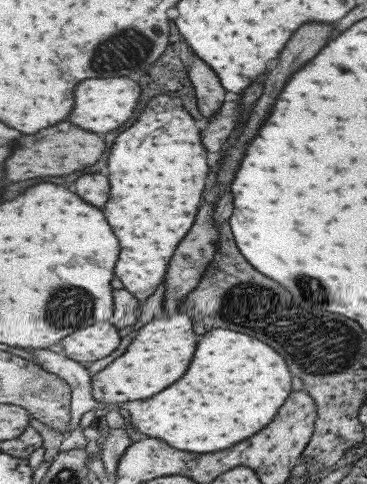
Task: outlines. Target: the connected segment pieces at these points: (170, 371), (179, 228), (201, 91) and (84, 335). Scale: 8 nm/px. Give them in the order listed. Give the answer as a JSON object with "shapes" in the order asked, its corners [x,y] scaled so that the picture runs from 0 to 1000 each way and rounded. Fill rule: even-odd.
{"shapes":[[[[504,647],[433,649],[417,657],[371,686],[362,705],[324,740],[251,779],[253,820],[281,833],[330,837],[346,829],[409,824],[411,818],[422,818],[422,814],[444,810],[450,802],[471,798],[477,789],[488,789],[510,773],[515,752],[537,727],[537,686],[526,678],[531,678],[531,669],[526,669],[523,653]]],[[[428,198],[417,219],[401,219],[390,236],[379,240],[379,252],[341,269],[297,322],[297,355],[302,355],[302,413],[292,421],[292,450],[319,475],[319,488],[330,492],[330,508],[341,517],[330,521],[330,541],[319,545],[319,574],[335,585],[341,597],[362,603],[384,624],[428,603],[439,583],[452,579],[460,548],[474,533],[482,508],[510,488],[510,479],[526,471],[537,455],[537,438],[553,413],[553,401],[564,393],[569,372],[569,326],[564,306],[553,298],[553,269],[537,260],[537,248],[526,236],[493,219],[477,202],[460,198]]],[[[515,107],[515,116],[520,132],[510,136],[510,149],[531,178],[540,217],[548,225],[545,236],[556,248],[564,248],[580,244],[632,198],[602,178],[602,165],[591,161],[591,153],[553,128],[550,120],[537,120],[520,107]]],[[[283,663],[215,682],[166,711],[185,740],[240,754],[292,740],[330,715],[335,698],[327,686],[316,669]]]]}

